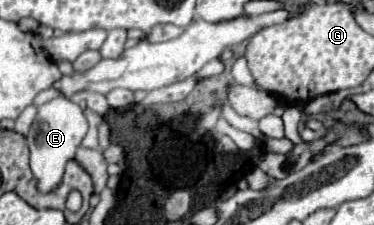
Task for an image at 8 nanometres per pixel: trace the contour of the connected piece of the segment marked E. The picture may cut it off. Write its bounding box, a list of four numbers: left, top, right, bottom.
[28,95,88,191]

